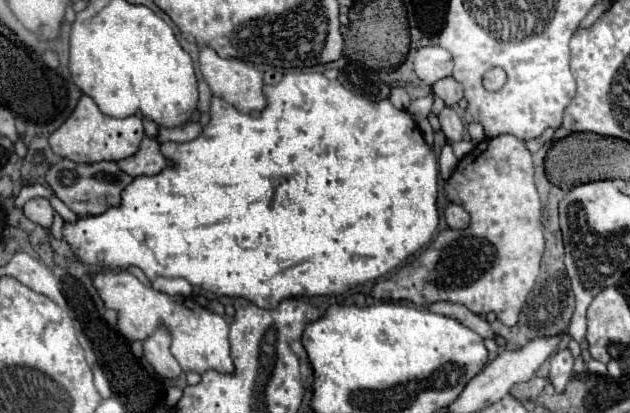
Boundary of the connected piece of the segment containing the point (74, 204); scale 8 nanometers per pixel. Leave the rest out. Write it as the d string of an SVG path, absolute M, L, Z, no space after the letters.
M60 160L46 172L46 182L54 194L78 216L100 216L108 208L120 204L122 190L132 182L126 172L118 168L116 162L96 162L96 164L76 164L72 160Z

